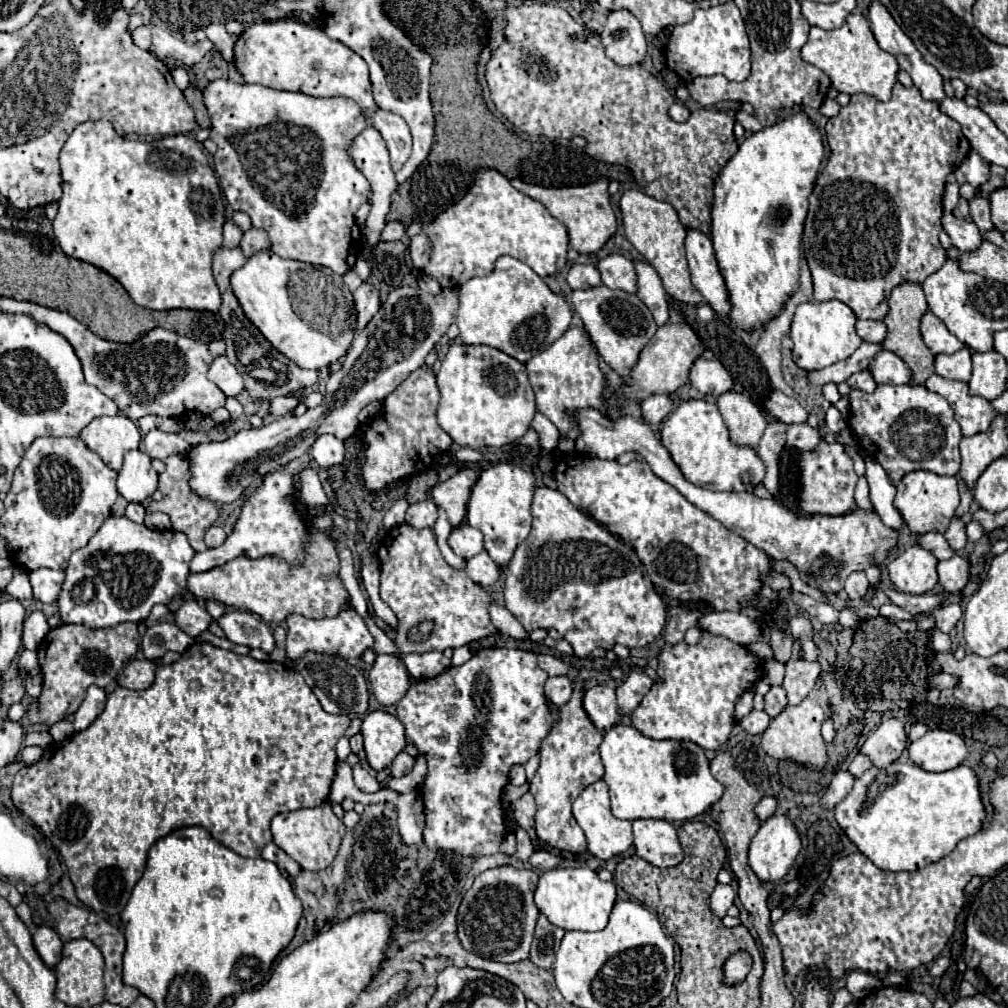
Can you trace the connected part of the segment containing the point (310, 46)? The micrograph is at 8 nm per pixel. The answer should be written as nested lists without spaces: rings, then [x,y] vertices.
[[[297,20],[259,22],[249,26],[235,42],[235,66],[247,84],[261,84],[273,90],[303,92],[309,96],[353,98],[365,110],[377,110],[371,94],[365,60],[343,42],[331,40],[323,30]]]

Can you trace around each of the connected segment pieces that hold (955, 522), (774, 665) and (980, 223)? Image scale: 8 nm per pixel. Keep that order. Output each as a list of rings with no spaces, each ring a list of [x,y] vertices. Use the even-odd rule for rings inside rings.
[[[953,518],[947,532],[945,532],[945,538],[947,542],[955,548],[955,550],[961,550],[965,548],[967,544],[967,534],[965,534],[965,524],[961,522],[961,518]]]
[[[777,660],[765,662],[765,676],[763,676],[763,680],[767,684],[781,684],[783,676],[785,676],[785,666],[781,662],[777,662]]]
[[[975,198],[969,202],[969,212],[971,212],[971,220],[977,224],[979,232],[985,234],[989,230],[993,230],[993,222],[989,216],[989,202],[983,198]]]

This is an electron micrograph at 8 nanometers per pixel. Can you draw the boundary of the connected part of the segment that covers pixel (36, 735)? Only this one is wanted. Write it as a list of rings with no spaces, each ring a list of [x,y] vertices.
[[[29,732],[25,736],[25,746],[41,746],[47,748],[51,744],[51,734],[49,732]]]

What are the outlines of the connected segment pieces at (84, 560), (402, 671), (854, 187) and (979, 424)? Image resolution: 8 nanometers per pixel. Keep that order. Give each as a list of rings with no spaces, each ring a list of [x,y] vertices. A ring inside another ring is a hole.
[[[111,516],[85,548],[71,554],[59,594],[59,616],[65,624],[107,628],[121,622],[141,622],[155,604],[167,604],[185,590],[189,562],[195,550],[185,534],[151,530],[125,516]]]
[[[379,654],[367,676],[373,688],[373,694],[381,706],[397,704],[411,686],[409,672],[397,656]]]
[[[899,82],[895,84],[893,96],[891,96],[889,102],[881,102],[881,100],[869,96],[869,94],[851,96],[851,102],[847,106],[843,106],[841,112],[835,118],[829,118],[825,130],[827,130],[827,142],[829,142],[831,154],[829,154],[827,166],[819,174],[819,178],[815,182],[815,188],[809,196],[809,214],[807,214],[807,222],[805,222],[805,234],[803,234],[805,236],[803,238],[803,250],[805,250],[805,258],[807,258],[807,264],[809,264],[811,276],[813,276],[815,300],[819,300],[819,302],[841,300],[843,304],[847,304],[855,312],[855,316],[859,320],[883,320],[885,314],[889,312],[889,294],[895,286],[899,286],[905,280],[923,282],[929,274],[937,272],[945,264],[947,254],[945,254],[945,248],[939,244],[939,238],[937,238],[939,232],[943,230],[939,218],[943,214],[941,200],[943,200],[943,190],[945,190],[945,178],[951,170],[955,170],[963,162],[963,158],[969,154],[971,146],[969,146],[967,138],[963,136],[961,126],[953,118],[943,114],[935,102],[923,100],[915,86],[905,88]]]
[[[933,374],[925,382],[925,386],[931,392],[937,392],[947,398],[951,408],[955,410],[957,422],[961,424],[963,436],[973,436],[973,434],[989,430],[989,426],[993,424],[993,418],[997,416],[997,412],[989,400],[969,394],[967,382],[945,380],[943,376]]]

